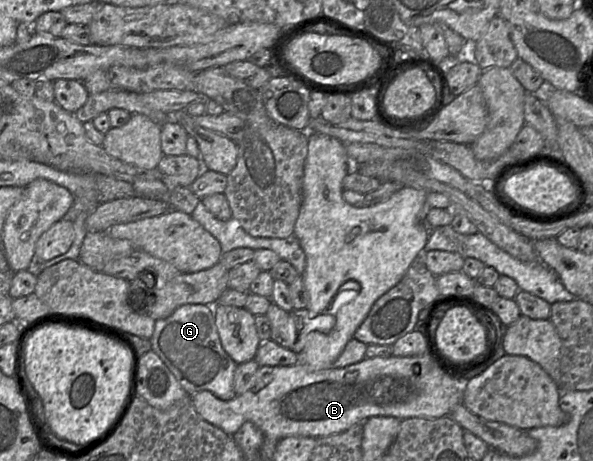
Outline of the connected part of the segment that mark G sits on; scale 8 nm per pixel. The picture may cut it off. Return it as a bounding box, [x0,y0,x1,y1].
[149,305,237,401]

